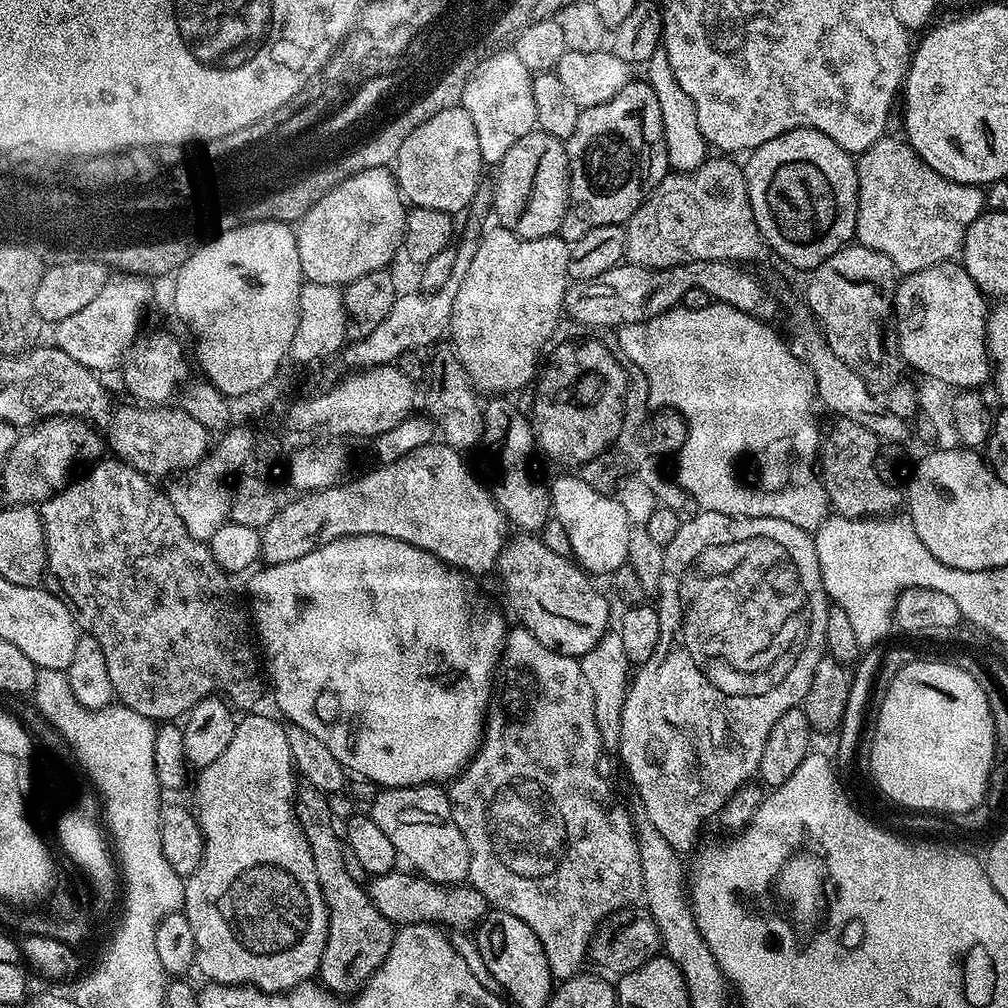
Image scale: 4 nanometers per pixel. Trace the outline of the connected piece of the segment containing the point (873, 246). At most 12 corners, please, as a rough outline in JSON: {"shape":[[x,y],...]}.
{"shape":[[903,139],[855,161],[855,239],[907,274],[951,261],[986,192]]}

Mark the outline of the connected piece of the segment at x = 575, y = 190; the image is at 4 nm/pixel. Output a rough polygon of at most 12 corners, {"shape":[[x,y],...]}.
{"shape":[[647,82],[566,141],[570,246],[627,225],[670,172]]}

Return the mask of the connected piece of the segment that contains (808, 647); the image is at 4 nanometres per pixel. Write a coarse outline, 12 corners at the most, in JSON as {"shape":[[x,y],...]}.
{"shape":[[695,513],[618,755],[678,854],[826,656],[813,533]]}

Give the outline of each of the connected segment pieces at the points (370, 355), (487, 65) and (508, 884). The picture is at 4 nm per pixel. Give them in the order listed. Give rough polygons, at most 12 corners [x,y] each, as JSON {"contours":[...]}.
{"contours":[[[461,277],[401,293],[366,338],[342,352],[352,370],[435,345],[452,321]],[[514,50],[480,62],[459,103],[480,159],[499,165],[537,127],[533,73]],[[504,637],[447,785],[557,981],[642,896],[575,656]]]}

